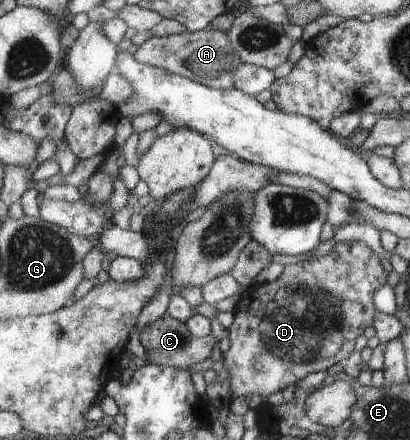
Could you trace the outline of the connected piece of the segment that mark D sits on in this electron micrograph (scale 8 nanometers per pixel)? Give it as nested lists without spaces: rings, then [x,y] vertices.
[[[337,242],[325,257],[286,265],[277,279],[253,286],[251,291],[249,291],[249,295],[245,297],[245,303],[247,303],[245,315],[236,314],[233,323],[229,327],[231,346],[221,357],[230,373],[229,381],[233,397],[243,397],[245,399],[253,395],[267,397],[272,393],[283,391],[285,387],[297,387],[297,384],[302,379],[305,379],[311,373],[315,373],[315,371],[329,369],[329,367],[333,367],[335,363],[339,363],[343,359],[347,361],[355,353],[353,351],[355,349],[355,341],[365,333],[367,327],[374,327],[373,323],[376,322],[378,311],[375,309],[375,303],[373,303],[373,293],[387,283],[387,274],[387,271],[383,269],[383,265],[381,265],[381,261],[379,261],[379,255],[364,242]]]

